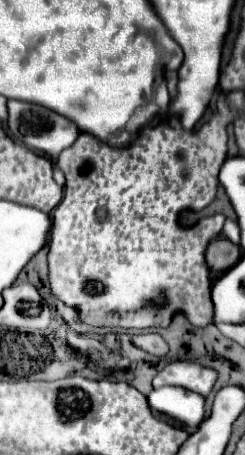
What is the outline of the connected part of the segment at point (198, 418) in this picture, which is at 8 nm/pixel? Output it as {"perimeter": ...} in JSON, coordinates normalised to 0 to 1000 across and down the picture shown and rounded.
{"perimeter":[[[669,848],[604,866],[620,901],[661,905],[759,936],[808,936],[833,919],[833,875],[718,848]]]}

